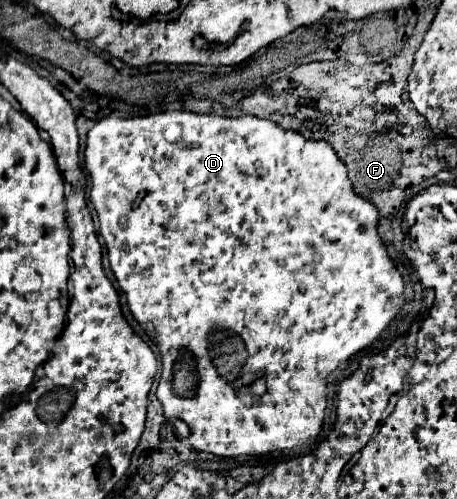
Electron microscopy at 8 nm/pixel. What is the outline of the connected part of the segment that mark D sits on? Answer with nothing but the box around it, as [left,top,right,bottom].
[85,110,403,458]

